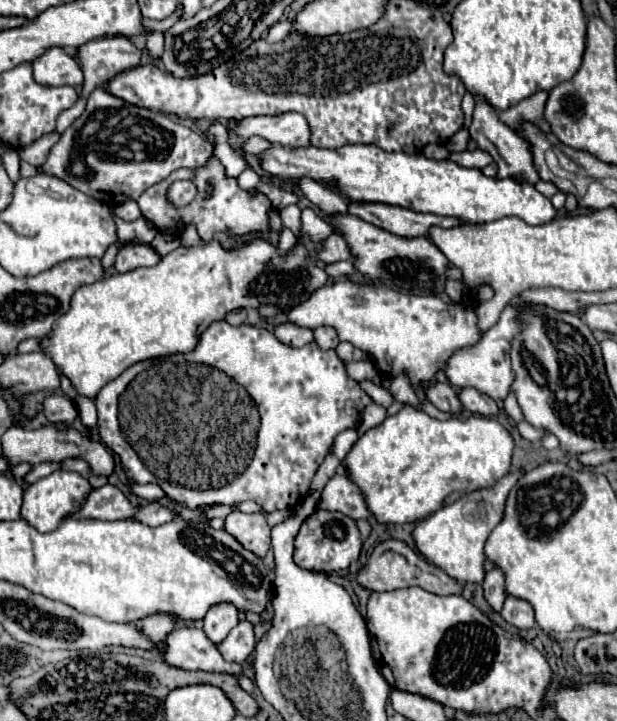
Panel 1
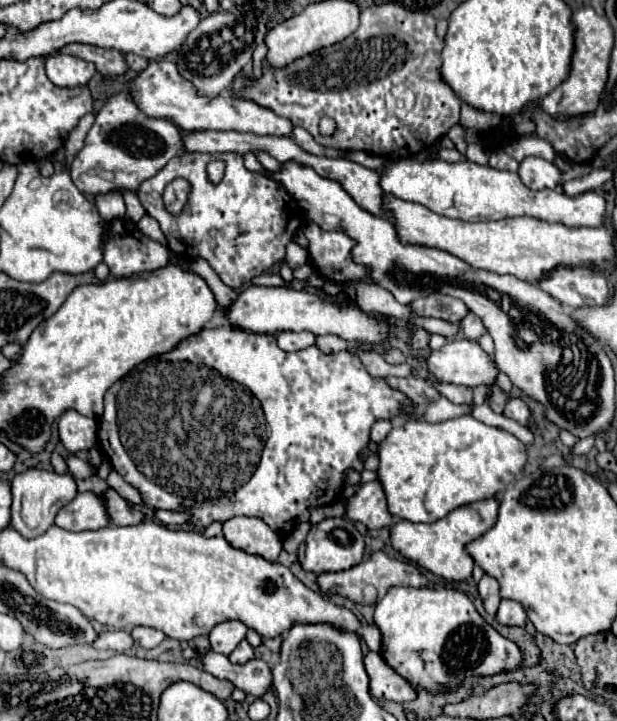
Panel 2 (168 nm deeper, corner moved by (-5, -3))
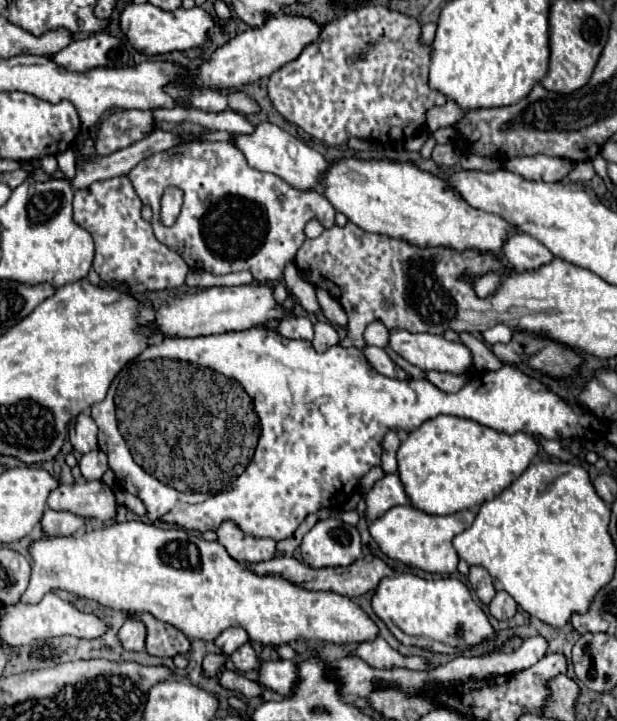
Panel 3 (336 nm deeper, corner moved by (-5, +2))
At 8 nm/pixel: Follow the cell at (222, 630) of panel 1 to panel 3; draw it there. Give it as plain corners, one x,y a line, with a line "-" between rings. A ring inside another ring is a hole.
227,628
225,632
221,632
221,636
215,640
215,644
223,650
223,654
233,654
239,646
247,644
249,636
243,628

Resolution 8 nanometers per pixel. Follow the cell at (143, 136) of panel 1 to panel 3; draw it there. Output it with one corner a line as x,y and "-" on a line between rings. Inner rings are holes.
121,110
111,114
101,122
101,130
97,132
95,148
99,154
111,154
119,148
125,148
155,128
153,116
147,110

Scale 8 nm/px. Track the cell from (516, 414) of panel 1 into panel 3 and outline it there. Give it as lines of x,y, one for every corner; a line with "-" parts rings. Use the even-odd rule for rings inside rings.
459,334
463,344
467,344
467,348
471,350
473,356
473,366
477,370
499,370
503,366
503,362
485,346
485,342
481,342
479,338
471,336
471,334

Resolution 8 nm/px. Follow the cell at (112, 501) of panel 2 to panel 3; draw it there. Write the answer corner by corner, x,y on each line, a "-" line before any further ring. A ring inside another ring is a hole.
97,480
59,484
59,488
55,488
55,492
47,498
47,506
57,512
75,512
75,516
83,516
85,520
95,518
103,524
111,524
117,512
117,502
111,488

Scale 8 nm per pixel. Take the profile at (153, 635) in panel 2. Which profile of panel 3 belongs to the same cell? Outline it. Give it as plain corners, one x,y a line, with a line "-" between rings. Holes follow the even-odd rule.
127,620
119,628
117,640
129,652
141,652
145,648
145,626
139,620

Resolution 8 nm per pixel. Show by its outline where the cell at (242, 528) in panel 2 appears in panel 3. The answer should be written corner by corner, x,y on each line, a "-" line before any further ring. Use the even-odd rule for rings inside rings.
223,522
217,530
217,542
229,552
237,562
257,564
271,560
275,556
275,540
271,538
253,538
241,532
233,522

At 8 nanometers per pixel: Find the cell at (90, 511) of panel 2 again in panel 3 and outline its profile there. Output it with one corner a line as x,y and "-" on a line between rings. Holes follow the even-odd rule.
45,510
43,520
39,524
41,524
41,532
45,536
71,536
85,526
85,520
71,512

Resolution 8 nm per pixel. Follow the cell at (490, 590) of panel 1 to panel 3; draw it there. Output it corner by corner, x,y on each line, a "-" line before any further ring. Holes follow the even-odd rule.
471,566
469,568
469,582
473,586
473,590
477,592
479,600
483,604
489,604
491,598
495,596
495,588
493,588
493,580
489,576
489,572
485,568
479,568
479,566

